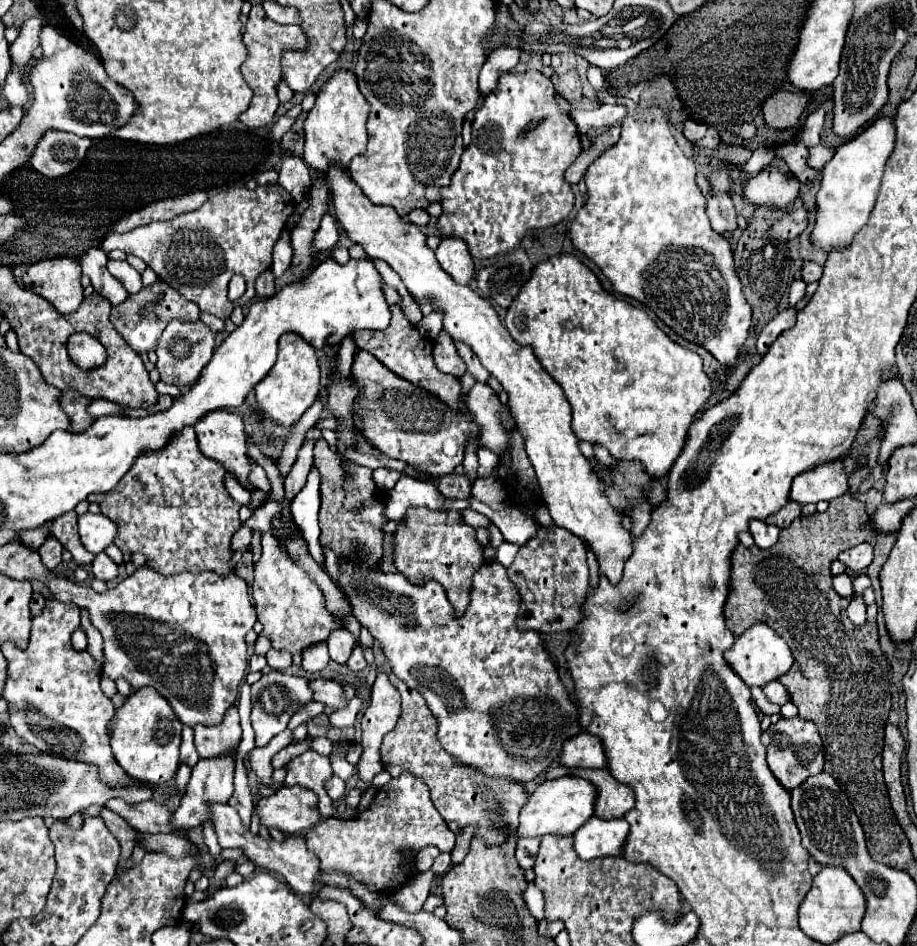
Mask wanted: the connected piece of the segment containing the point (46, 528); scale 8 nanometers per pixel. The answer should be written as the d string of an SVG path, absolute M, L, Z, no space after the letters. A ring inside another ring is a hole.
M47 521L47 523L43 523L43 527L37 527L37 529L27 531L27 535L23 535L21 543L31 543L31 547L35 547L35 551L37 551L39 545L49 537L51 525L53 525L53 521Z

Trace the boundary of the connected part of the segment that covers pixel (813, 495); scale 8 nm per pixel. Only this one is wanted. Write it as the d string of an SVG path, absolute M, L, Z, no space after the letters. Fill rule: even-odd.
M847 455L833 461L823 461L803 475L797 475L791 485L791 501L817 503L821 499L831 501L849 491L849 475L845 471Z

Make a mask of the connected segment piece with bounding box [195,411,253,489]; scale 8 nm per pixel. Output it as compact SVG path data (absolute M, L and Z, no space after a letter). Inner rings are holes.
M209 411L195 423L195 433L199 449L207 457L223 463L229 471L235 473L243 487L253 489L247 483L249 455L245 449L243 421L237 413Z

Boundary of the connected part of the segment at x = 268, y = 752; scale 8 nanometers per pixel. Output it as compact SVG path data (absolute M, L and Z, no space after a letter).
M286 729L283 732L276 735L274 738L272 738L271 741L265 747L254 748L252 751L250 751L249 759L251 759L251 757L253 757L253 759L255 759L255 757L263 757L263 761L265 761L265 763L267 763L269 767L272 767L272 757L277 752L292 744L293 742L294 735L292 731Z

